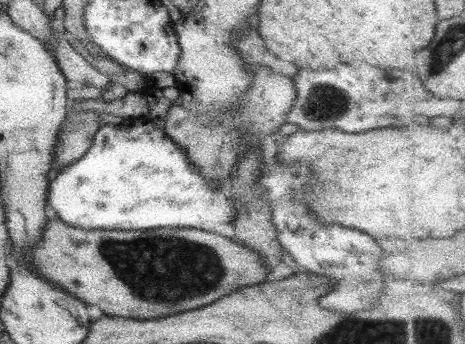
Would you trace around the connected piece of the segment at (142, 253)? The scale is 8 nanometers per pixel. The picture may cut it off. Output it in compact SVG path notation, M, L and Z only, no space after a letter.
M55 219L52 221L46 220L44 225L44 231L42 231L42 237L38 243L34 243L30 249L28 249L28 260L22 260L22 262L30 262L30 266L40 274L44 276L46 282L62 288L64 292L72 294L76 298L80 298L82 302L86 304L94 304L100 308L100 313L108 315L109 317L122 317L127 319L134 319L138 321L146 321L150 319L158 319L159 317L174 316L186 312L187 310L194 310L201 306L212 304L215 300L226 297L233 293L236 289L244 286L250 286L252 284L258 284L266 278L266 269L260 266L260 256L258 253L240 245L232 239L227 239L215 232L203 232L198 229L179 229L179 228L159 228L148 230L86 230L80 228L74 228L62 223L62 221Z

